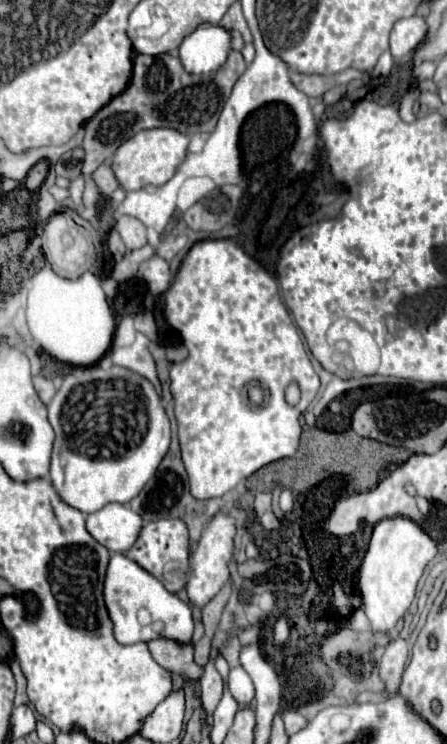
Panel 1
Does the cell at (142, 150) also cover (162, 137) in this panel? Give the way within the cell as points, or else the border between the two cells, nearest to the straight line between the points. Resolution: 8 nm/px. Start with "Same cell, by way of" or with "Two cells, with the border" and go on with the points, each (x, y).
Same cell, by way of (153, 143)

